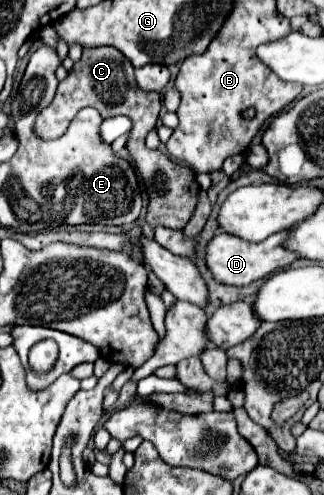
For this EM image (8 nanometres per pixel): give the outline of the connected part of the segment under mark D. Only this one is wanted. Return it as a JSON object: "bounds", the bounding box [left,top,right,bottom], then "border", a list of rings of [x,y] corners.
{"bounds":[204,231,298,287],"border":[[[286,231],[274,233],[274,235],[270,235],[268,239],[264,239],[260,243],[246,243],[246,241],[240,241],[234,235],[218,233],[208,241],[204,261],[206,261],[206,267],[210,269],[212,277],[218,283],[242,287],[242,285],[248,285],[252,281],[266,279],[274,271],[278,271],[278,269],[282,269],[282,267],[286,267],[286,265],[290,265],[292,261],[298,259],[296,255],[290,255],[290,251],[286,251],[282,247],[282,239],[286,239]]]}

